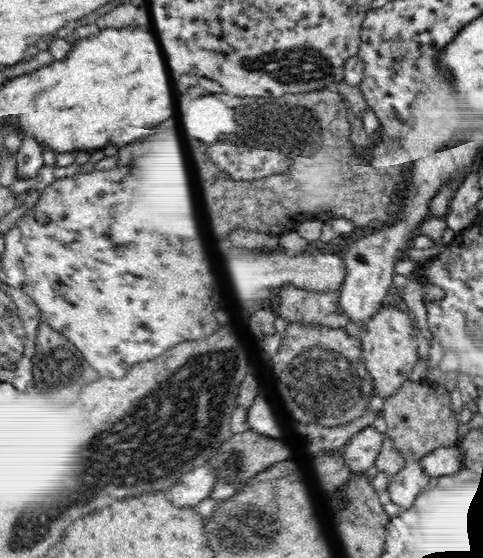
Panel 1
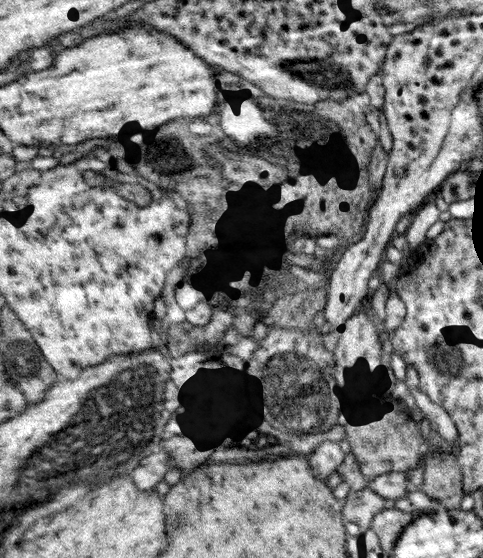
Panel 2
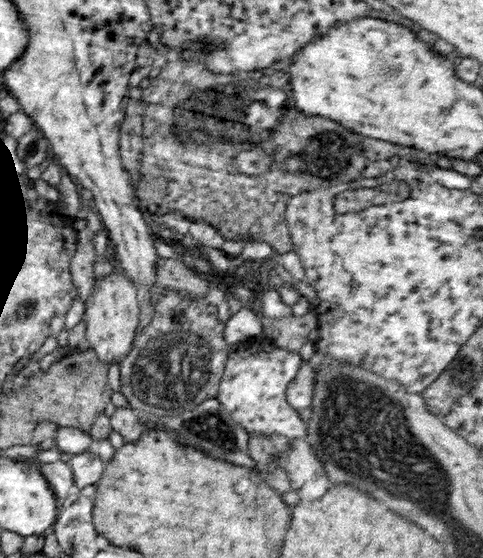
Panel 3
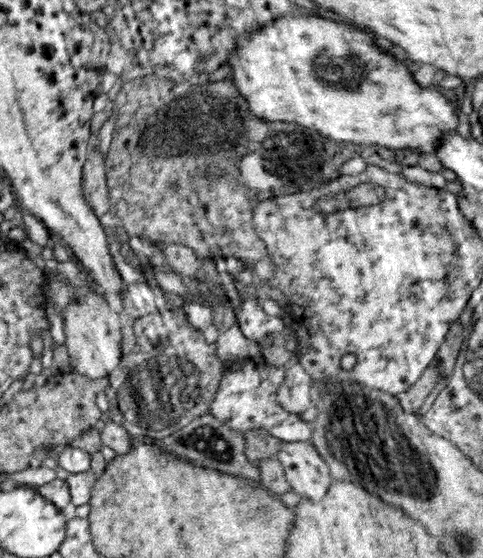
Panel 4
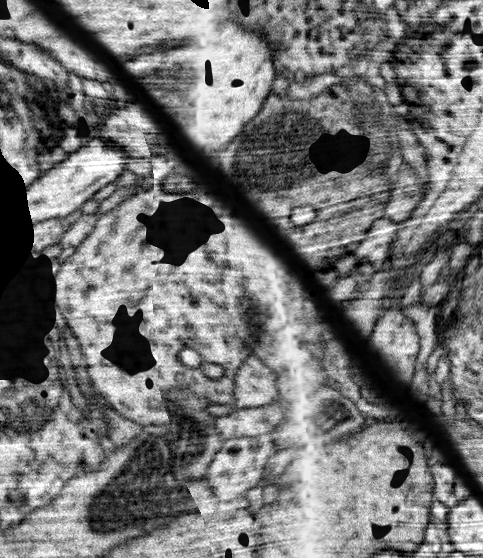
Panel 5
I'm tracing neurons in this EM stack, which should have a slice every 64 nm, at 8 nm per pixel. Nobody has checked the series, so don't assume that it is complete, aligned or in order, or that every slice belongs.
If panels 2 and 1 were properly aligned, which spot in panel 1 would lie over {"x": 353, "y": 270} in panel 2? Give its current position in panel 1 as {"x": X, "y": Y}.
{"x": 374, "y": 256}

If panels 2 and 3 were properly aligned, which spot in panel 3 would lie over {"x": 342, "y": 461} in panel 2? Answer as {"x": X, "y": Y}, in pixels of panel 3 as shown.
{"x": 110, "y": 426}

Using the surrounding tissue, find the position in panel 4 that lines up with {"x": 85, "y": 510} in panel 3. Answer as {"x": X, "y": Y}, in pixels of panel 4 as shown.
{"x": 83, "y": 527}

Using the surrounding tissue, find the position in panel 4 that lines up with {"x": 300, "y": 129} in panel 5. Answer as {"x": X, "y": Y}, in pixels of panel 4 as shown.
{"x": 185, "y": 108}

